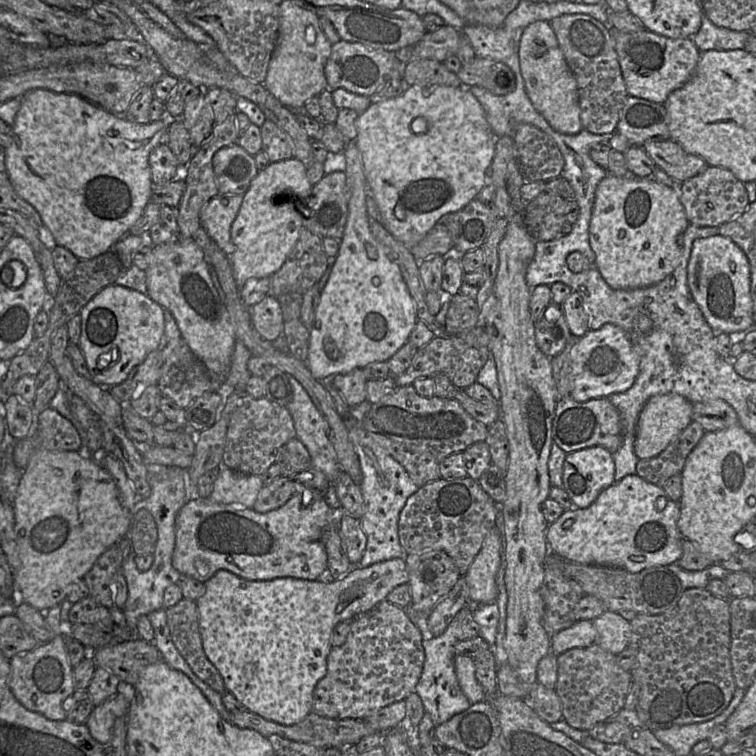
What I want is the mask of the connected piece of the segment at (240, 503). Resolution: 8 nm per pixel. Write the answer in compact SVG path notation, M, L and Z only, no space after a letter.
M221 466L209 499L223 505L251 508L263 486L259 475L244 474Z

